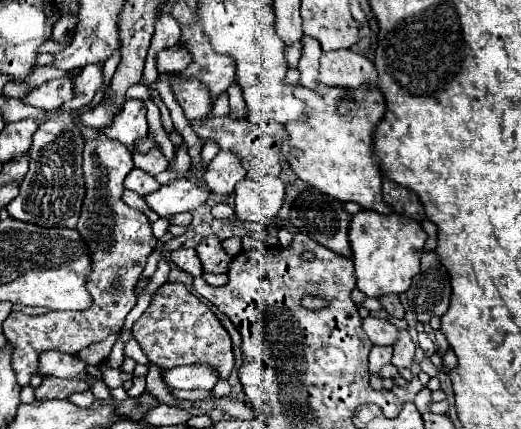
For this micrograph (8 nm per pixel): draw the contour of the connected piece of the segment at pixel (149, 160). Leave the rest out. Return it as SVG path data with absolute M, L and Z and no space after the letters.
M156 143L156 147L152 147L148 153L134 151L132 157L134 157L134 165L136 165L138 169L144 169L144 171L154 173L154 175L166 171L166 167L168 167L168 159L164 157L164 153L162 153L162 149L160 149L158 143Z

